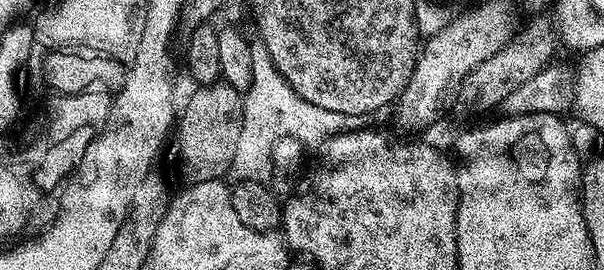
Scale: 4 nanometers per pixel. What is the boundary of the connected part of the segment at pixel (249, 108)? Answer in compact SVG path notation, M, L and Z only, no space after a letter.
M254 36L249 39L250 58L253 61L253 75L250 88L246 90L243 102L243 126L237 150L231 161L229 177L236 182L246 179L267 183L271 179L270 147L264 142L261 132L287 132L294 138L316 136L315 141L322 143L327 137L340 134L344 130L361 130L373 127L378 120L376 114L363 113L361 116L346 116L342 112L326 111L306 101L274 68L265 41Z

